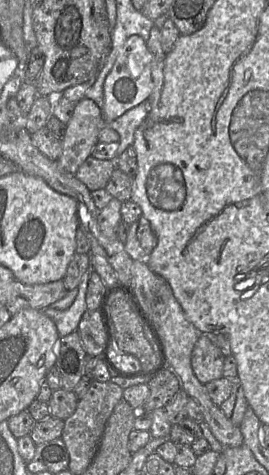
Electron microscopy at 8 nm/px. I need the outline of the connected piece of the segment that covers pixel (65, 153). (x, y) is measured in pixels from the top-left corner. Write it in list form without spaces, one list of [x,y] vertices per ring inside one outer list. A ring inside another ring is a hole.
[[[84,97],[76,103],[73,115],[65,127],[58,159],[63,171],[75,175],[83,162],[91,156],[104,123],[102,111],[93,100]]]

